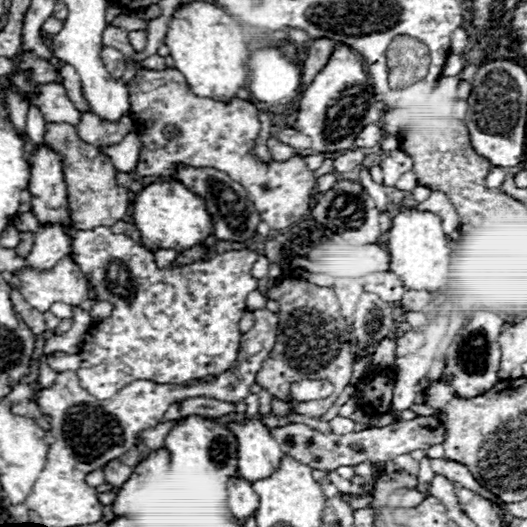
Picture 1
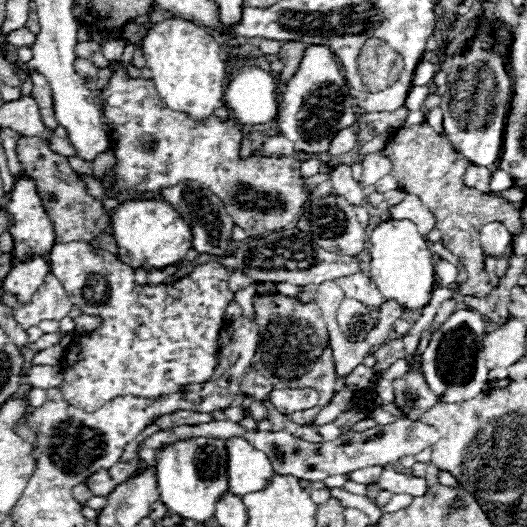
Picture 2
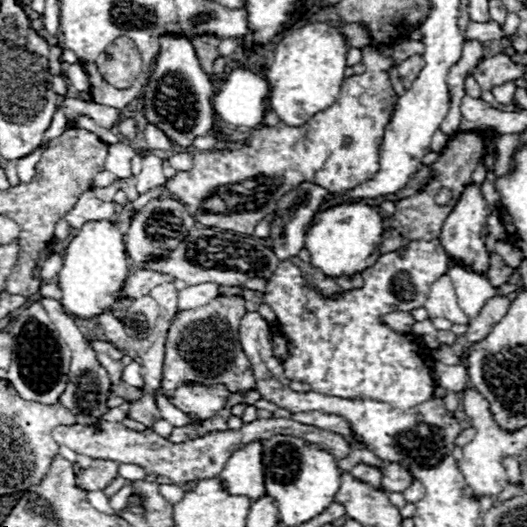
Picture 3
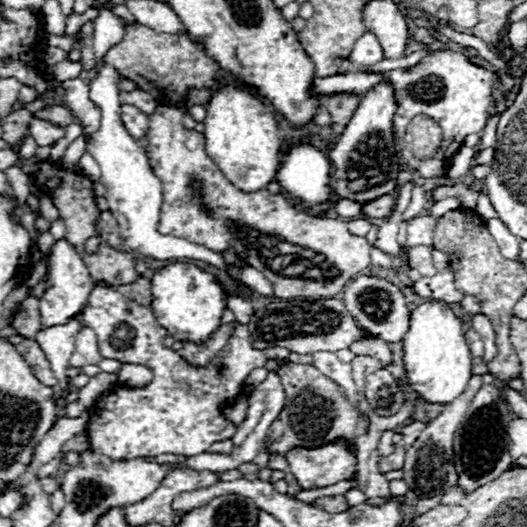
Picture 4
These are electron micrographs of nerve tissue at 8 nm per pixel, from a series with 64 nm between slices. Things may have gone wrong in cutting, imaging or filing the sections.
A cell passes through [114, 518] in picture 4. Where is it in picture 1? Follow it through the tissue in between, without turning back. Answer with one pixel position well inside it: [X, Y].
[117, 475]

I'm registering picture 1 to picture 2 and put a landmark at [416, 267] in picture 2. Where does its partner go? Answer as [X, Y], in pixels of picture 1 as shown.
[435, 264]

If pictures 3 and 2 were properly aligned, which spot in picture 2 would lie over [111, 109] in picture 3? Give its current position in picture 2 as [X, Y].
[384, 111]

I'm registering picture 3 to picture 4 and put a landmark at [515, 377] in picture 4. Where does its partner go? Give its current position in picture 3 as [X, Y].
[12, 293]

